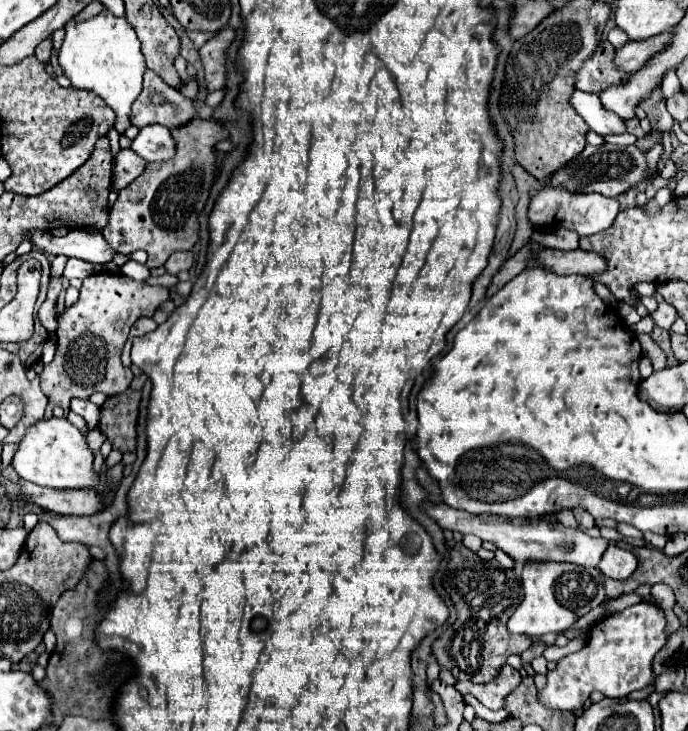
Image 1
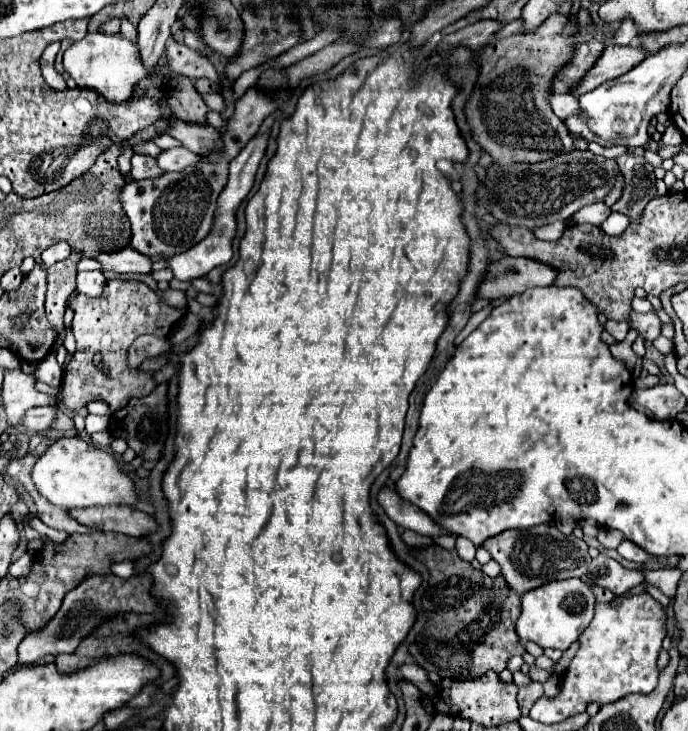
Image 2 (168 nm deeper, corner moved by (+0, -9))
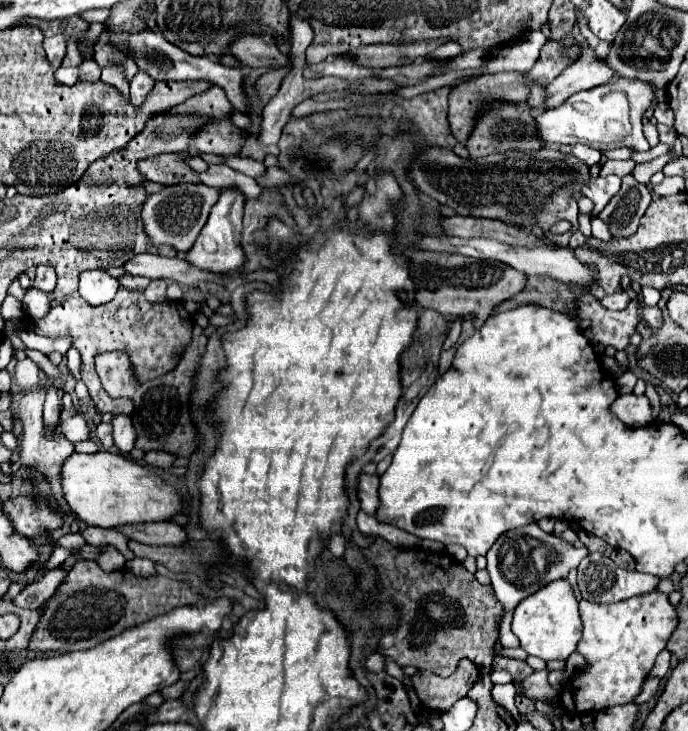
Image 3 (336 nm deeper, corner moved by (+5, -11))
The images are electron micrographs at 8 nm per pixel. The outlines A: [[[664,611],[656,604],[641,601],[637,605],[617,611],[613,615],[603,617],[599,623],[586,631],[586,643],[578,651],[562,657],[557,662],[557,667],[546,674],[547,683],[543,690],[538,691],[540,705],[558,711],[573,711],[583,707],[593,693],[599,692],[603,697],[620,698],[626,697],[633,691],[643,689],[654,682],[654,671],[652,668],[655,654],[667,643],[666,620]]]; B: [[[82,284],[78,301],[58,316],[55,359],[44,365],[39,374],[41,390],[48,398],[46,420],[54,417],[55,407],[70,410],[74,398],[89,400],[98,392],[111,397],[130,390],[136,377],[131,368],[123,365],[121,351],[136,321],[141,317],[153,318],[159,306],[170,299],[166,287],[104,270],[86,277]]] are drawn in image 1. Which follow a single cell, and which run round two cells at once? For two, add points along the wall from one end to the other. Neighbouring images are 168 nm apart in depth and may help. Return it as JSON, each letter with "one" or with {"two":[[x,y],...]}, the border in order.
{"A":"one","B":"one"}

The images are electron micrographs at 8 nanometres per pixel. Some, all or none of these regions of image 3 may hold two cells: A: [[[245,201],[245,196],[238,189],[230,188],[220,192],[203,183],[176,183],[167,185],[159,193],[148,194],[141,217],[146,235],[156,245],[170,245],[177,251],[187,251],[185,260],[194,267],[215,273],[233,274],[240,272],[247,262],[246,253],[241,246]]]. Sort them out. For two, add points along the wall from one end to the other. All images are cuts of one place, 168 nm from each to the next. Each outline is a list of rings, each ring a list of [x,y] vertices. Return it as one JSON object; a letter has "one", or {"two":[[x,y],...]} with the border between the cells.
{"A":{"two":[[221,192],[205,222],[188,251]]}}

